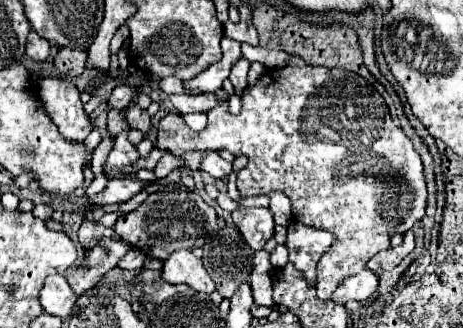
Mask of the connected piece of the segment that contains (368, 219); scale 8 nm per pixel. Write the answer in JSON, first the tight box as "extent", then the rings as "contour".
{"extent":[155,56,427,300],"contour":[[[291,56],[291,62],[285,68],[267,70],[255,86],[247,86],[243,90],[239,116],[231,116],[227,112],[227,104],[219,104],[209,112],[209,124],[201,132],[187,128],[183,118],[177,114],[163,118],[157,130],[155,146],[159,144],[175,156],[191,150],[221,149],[229,150],[233,156],[247,156],[247,168],[238,172],[236,180],[237,190],[243,198],[279,190],[291,200],[293,218],[297,222],[335,234],[333,246],[317,264],[315,286],[321,300],[329,300],[341,280],[361,272],[369,258],[389,248],[391,236],[407,232],[425,216],[427,188],[421,158],[413,150],[405,132],[391,120],[383,96],[365,78],[353,72],[309,66],[303,58]]]}

